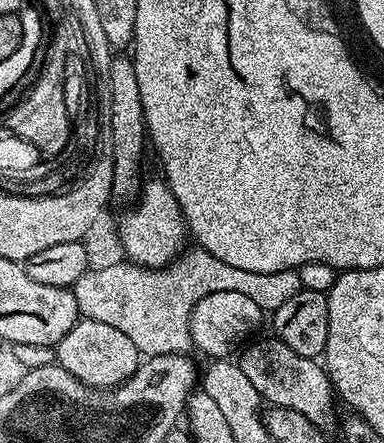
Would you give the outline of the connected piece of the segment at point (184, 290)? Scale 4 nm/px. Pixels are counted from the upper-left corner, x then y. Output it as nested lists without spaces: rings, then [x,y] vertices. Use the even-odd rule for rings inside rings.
[[[193,246],[181,251],[180,256],[165,267],[139,267],[123,261],[105,268],[89,270],[78,277],[73,285],[78,297],[78,309],[85,319],[102,321],[130,337],[141,356],[182,355],[193,350],[190,321],[192,310],[204,297],[217,292],[239,292],[250,297],[264,313],[274,313],[290,297],[300,292],[298,270],[278,273],[249,273],[247,269],[234,269],[226,261],[218,261],[214,253]]]

